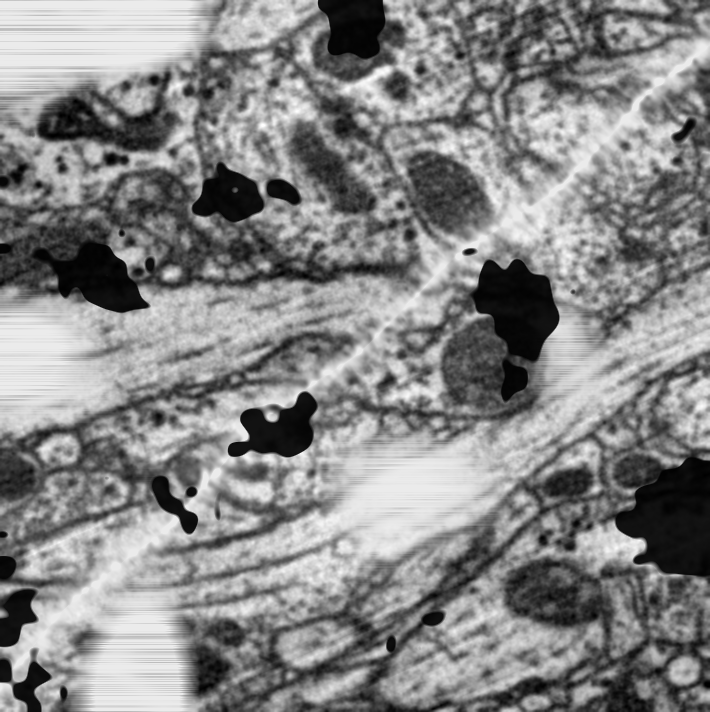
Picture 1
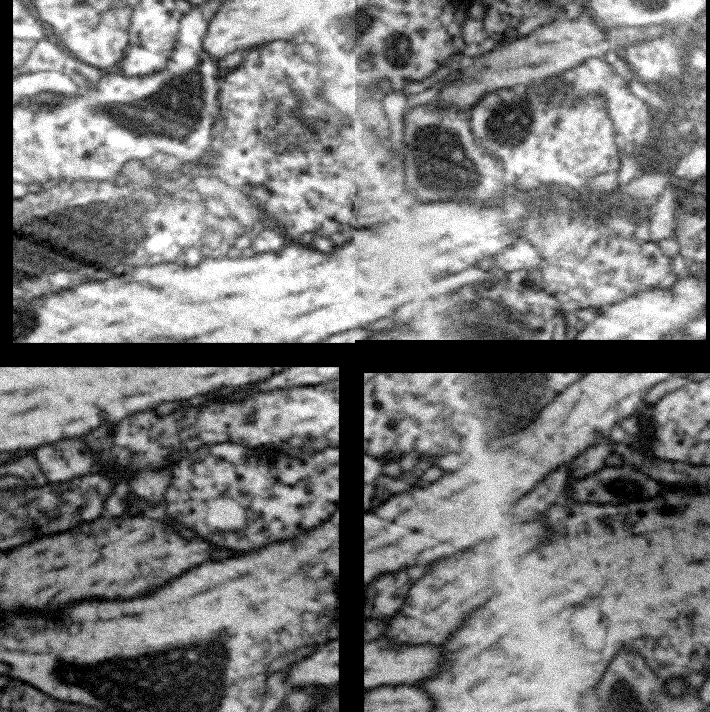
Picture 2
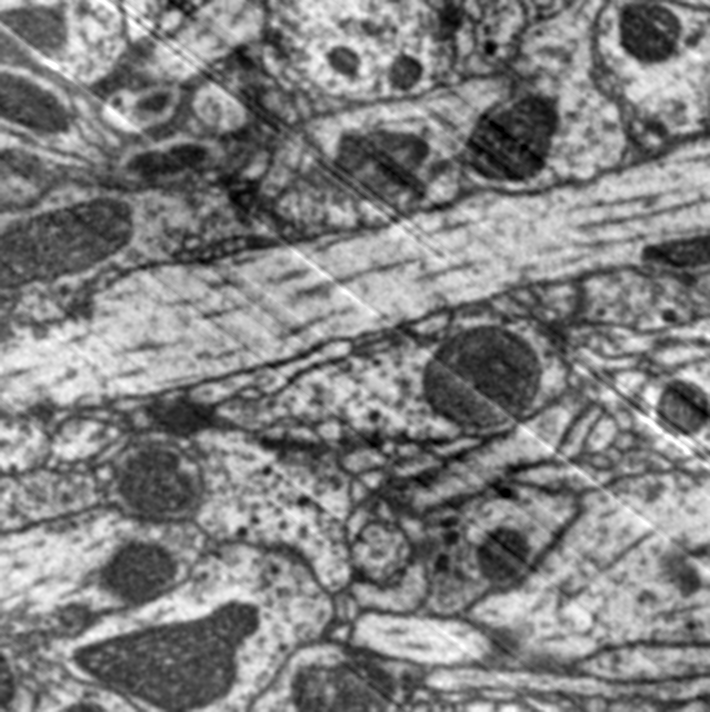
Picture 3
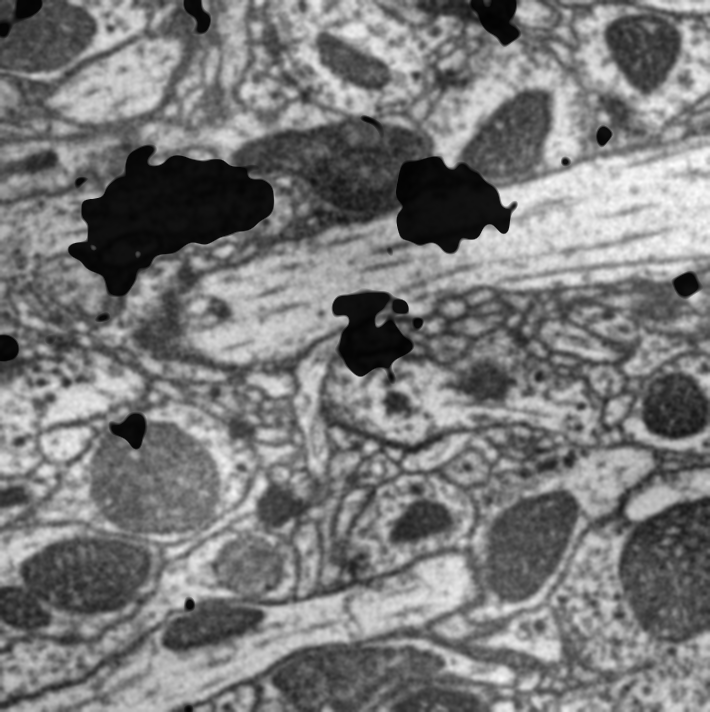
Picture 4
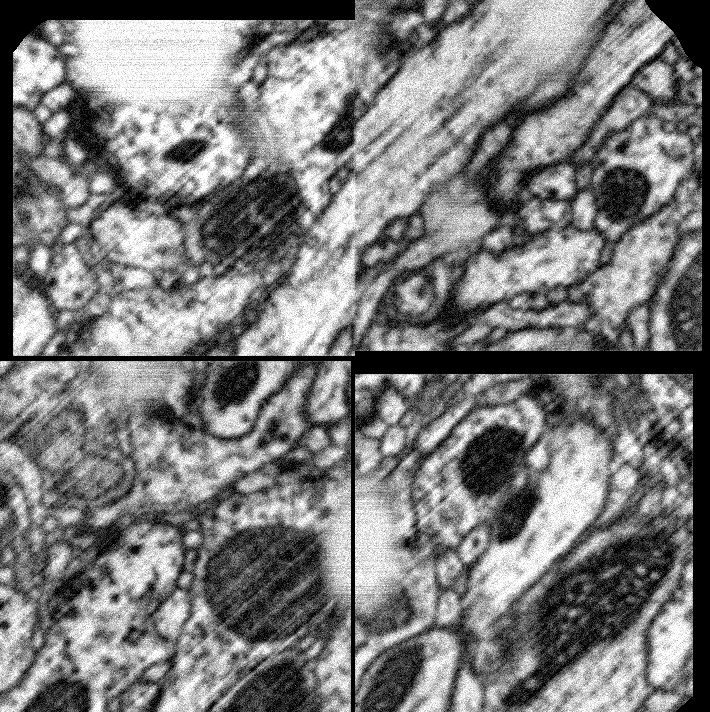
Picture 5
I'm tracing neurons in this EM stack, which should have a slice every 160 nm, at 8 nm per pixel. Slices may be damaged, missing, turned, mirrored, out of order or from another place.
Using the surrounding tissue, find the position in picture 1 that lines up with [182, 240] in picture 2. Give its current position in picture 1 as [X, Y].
[158, 254]

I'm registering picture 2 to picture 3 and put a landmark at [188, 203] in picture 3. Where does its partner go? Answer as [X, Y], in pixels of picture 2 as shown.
[203, 197]

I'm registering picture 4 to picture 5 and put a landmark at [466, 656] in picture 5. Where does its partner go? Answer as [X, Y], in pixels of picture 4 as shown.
[281, 658]

